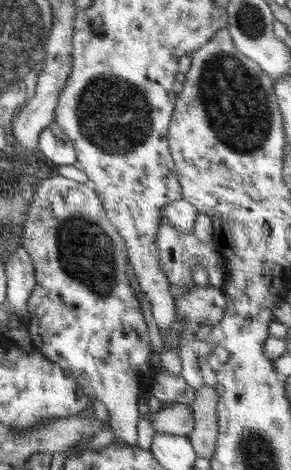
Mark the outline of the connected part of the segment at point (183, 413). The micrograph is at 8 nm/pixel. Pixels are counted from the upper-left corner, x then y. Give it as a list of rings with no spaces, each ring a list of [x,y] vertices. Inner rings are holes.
[[[168,403],[157,412],[150,411],[150,418],[157,432],[188,436],[193,432],[195,419],[189,405]]]

